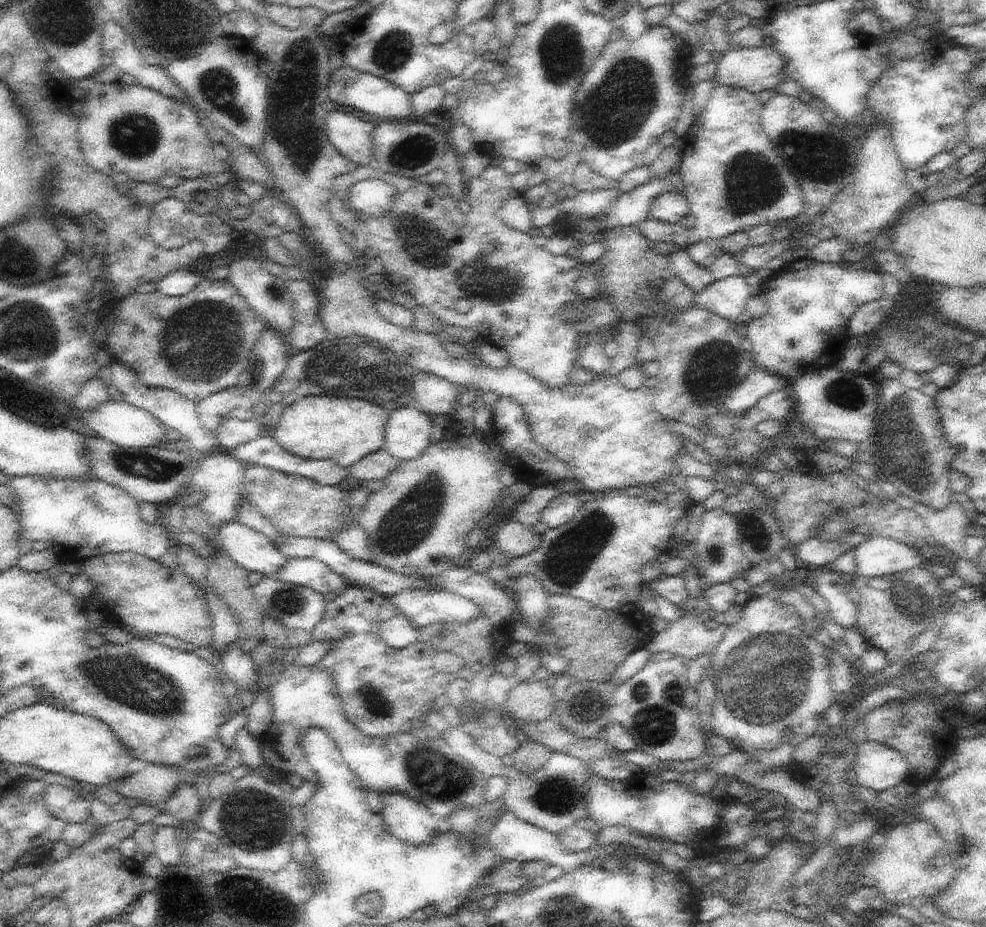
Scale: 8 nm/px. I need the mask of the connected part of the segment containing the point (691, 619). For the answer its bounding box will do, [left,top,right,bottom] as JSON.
[645,594,728,661]

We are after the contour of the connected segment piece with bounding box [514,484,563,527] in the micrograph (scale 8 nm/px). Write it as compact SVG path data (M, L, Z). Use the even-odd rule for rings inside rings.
M556 484L533 487L524 501L514 505L514 518L522 524L534 526L541 520L546 506L562 492Z

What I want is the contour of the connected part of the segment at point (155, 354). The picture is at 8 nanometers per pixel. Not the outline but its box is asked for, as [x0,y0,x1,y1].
[104,279,268,404]

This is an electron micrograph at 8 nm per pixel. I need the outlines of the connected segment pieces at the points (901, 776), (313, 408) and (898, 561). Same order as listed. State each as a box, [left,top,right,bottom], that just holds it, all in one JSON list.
[[852,741,909,792],[268,395,389,468],[854,536,924,577]]

